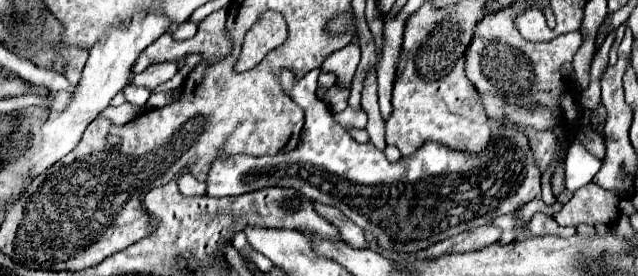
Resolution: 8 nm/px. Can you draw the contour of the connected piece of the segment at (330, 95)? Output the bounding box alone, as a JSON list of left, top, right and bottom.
[322,86,350,112]

